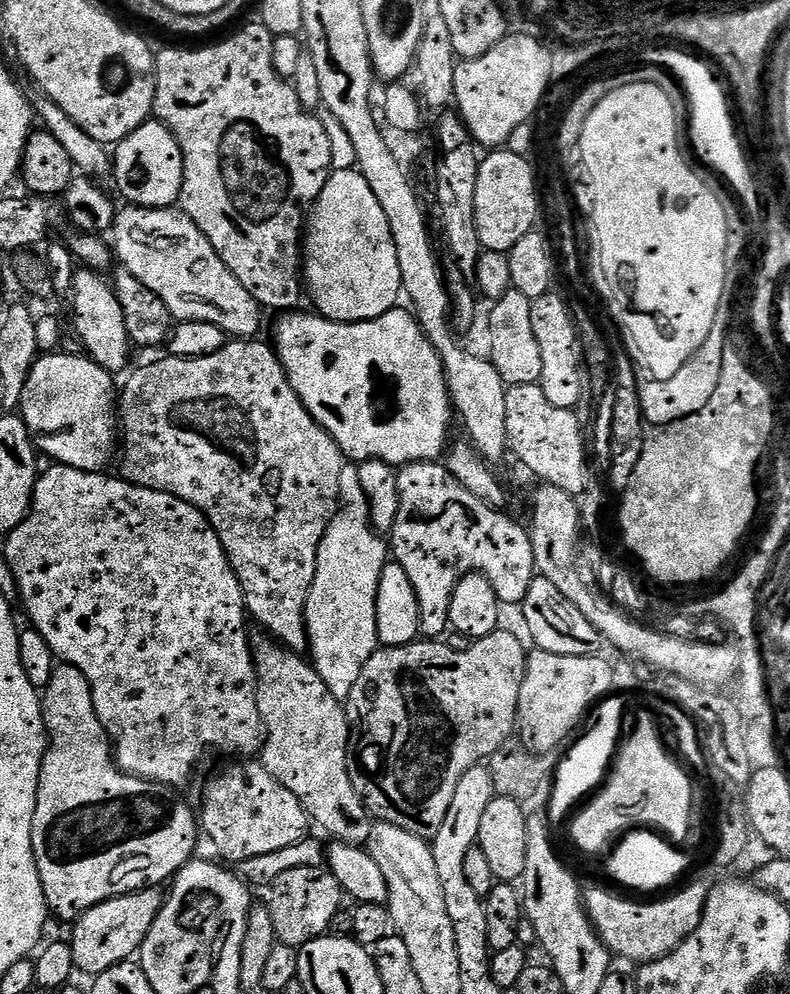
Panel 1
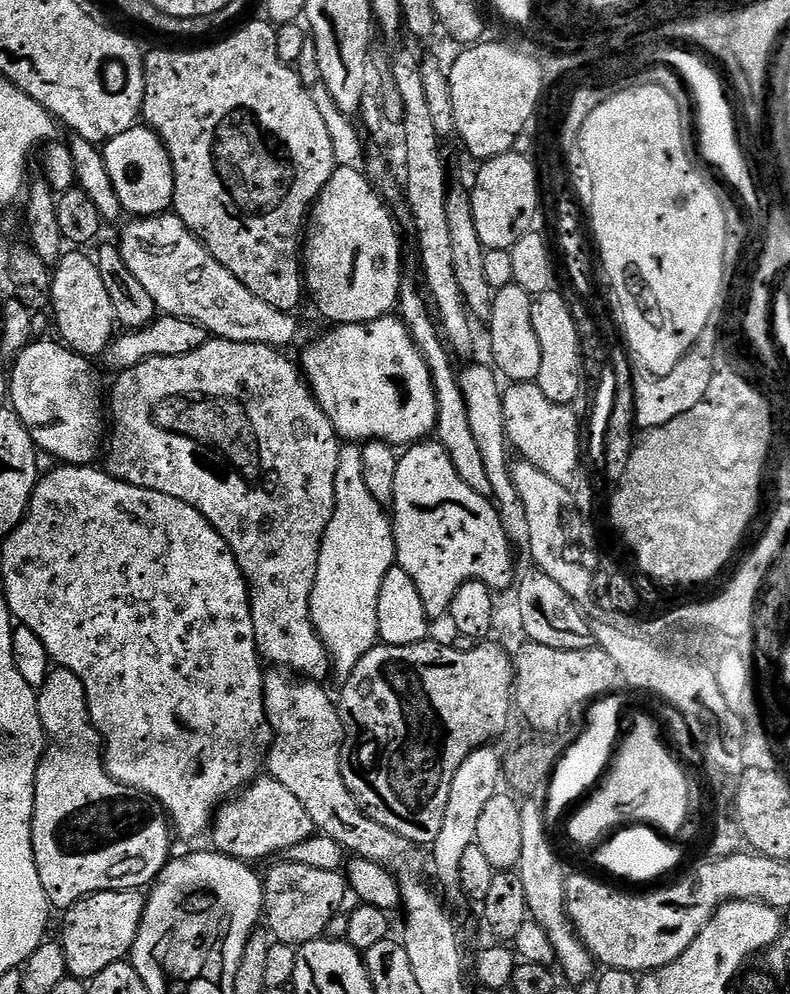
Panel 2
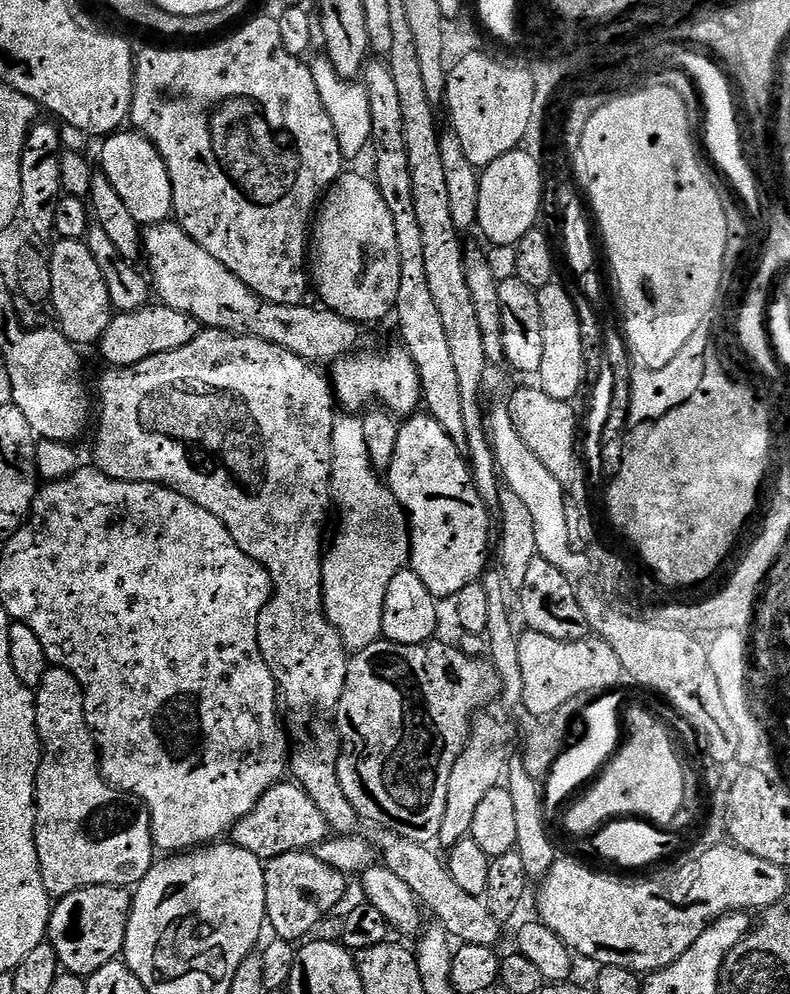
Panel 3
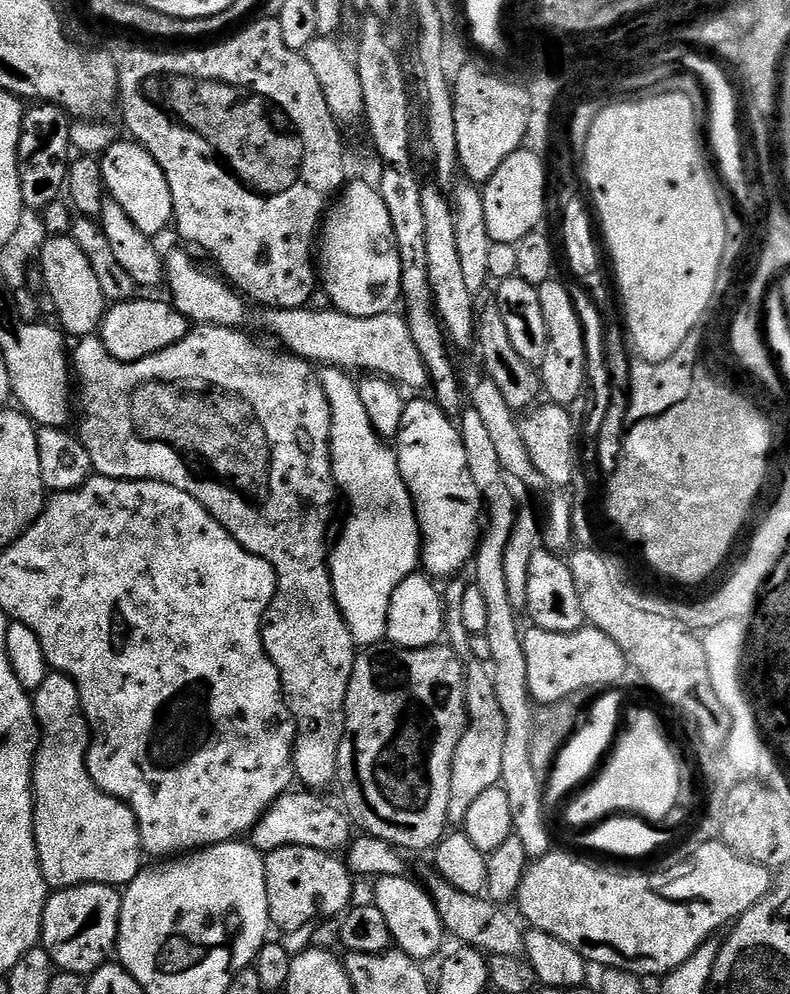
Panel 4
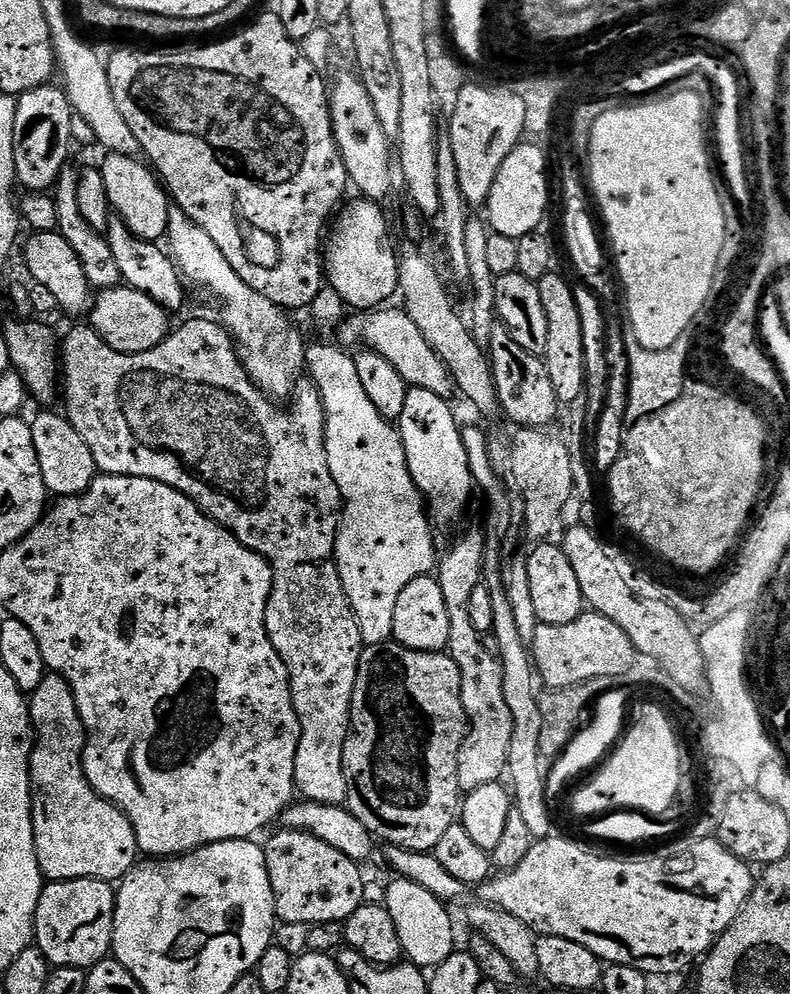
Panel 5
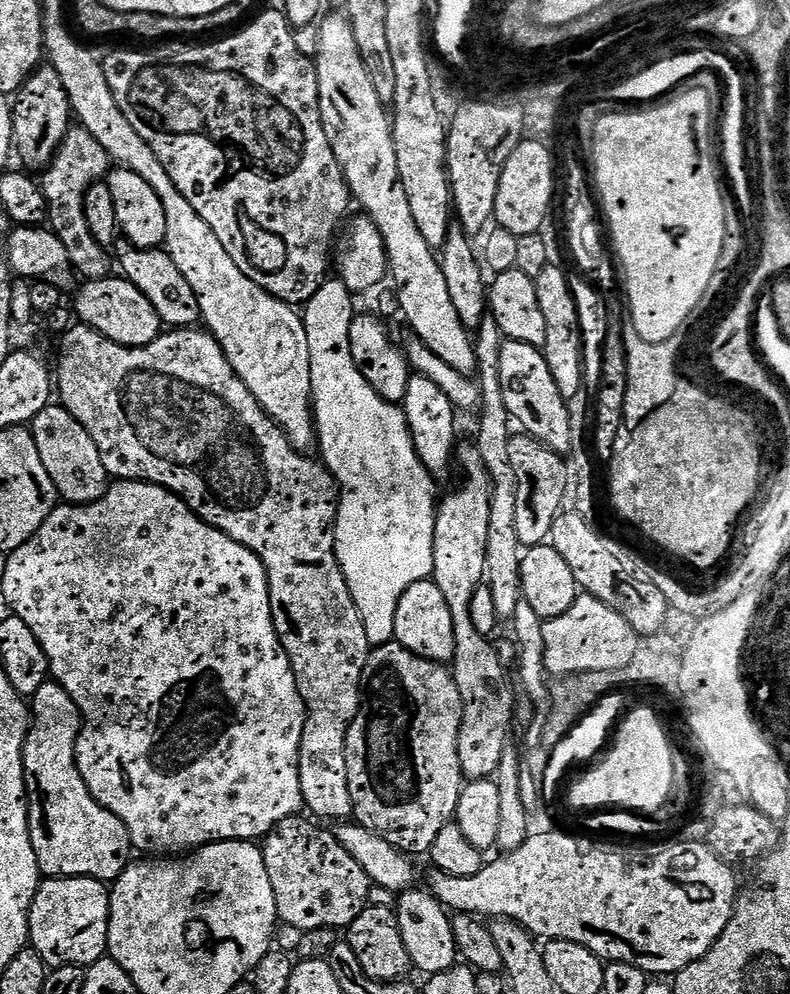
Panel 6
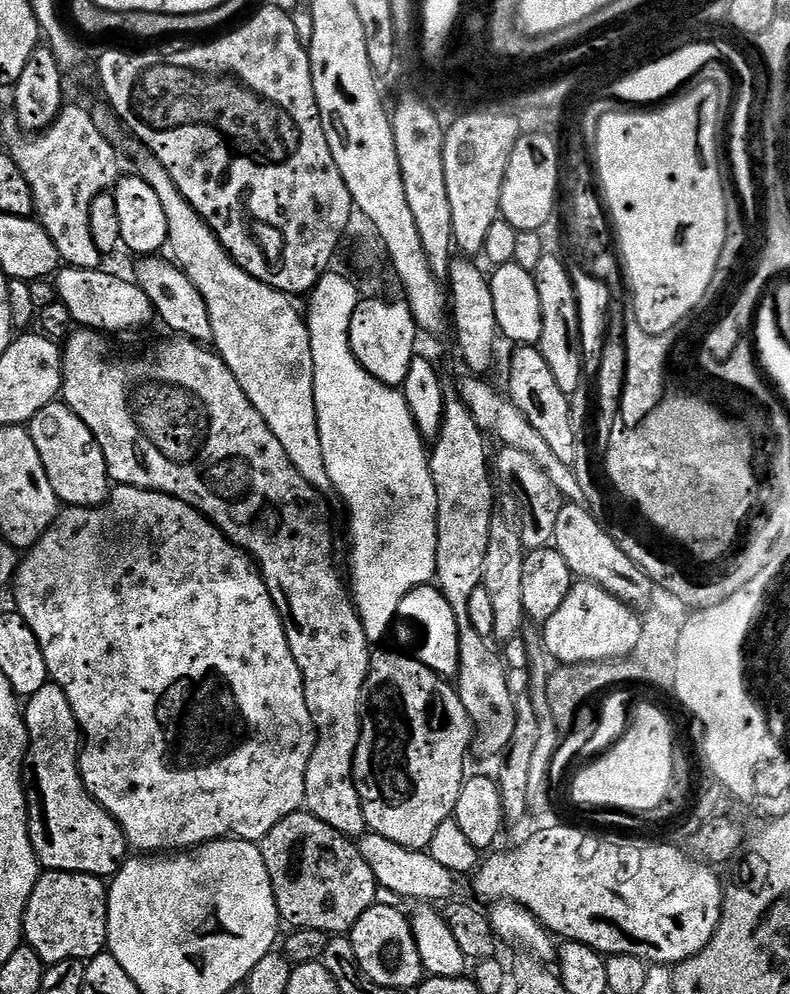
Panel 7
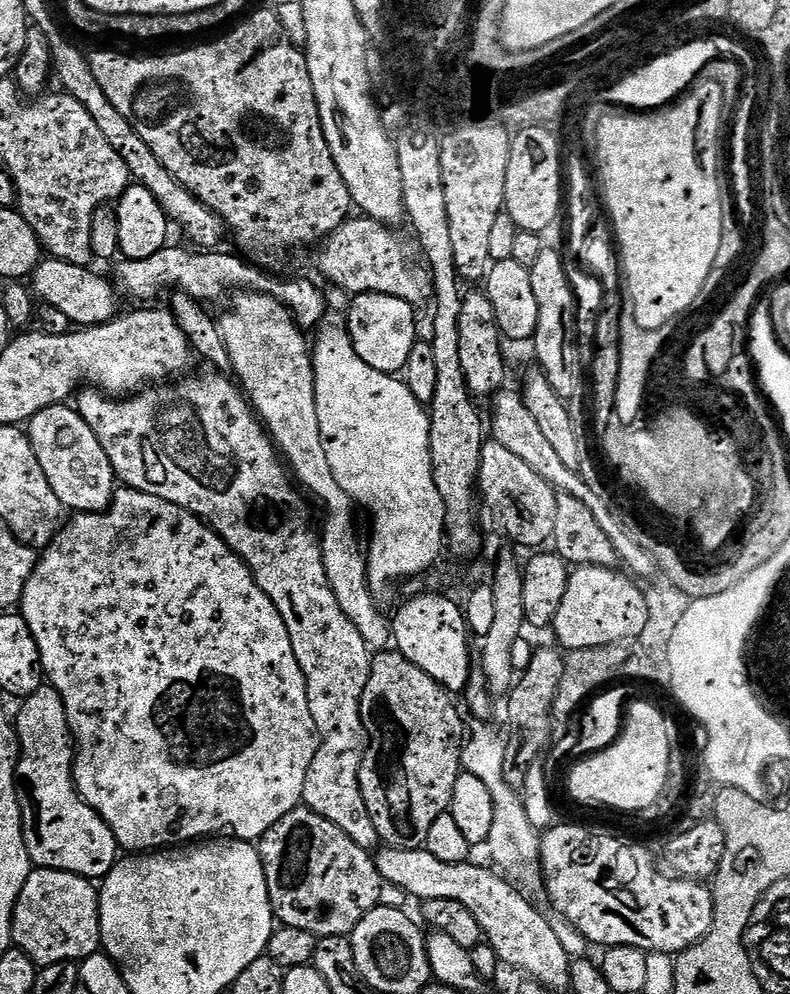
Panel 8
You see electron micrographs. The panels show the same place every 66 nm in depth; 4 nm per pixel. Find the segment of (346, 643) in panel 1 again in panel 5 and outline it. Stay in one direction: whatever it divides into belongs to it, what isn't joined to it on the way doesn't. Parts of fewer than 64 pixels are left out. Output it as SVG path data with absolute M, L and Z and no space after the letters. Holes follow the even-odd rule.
M335 343L333 345L316 344L313 348L311 345L306 352L306 372L317 390L319 390L320 397L324 403L324 445L326 446L326 458L330 466L330 474L334 478L334 482L338 482L338 490L344 499L344 510L340 522L340 529L336 532L334 563L338 574L342 578L342 590L346 590L346 598L356 615L358 630L362 634L365 645L386 644L393 639L394 610L398 610L398 597L402 595L402 590L406 590L406 586L410 586L410 582L414 582L414 578L427 576L437 567L438 548L436 552L436 546L432 542L434 528L430 523L424 496L418 490L414 478L410 478L410 470L406 466L406 450L402 446L399 427L382 414L378 414L378 410L374 407L374 402L370 402L370 397L367 396L366 389L362 387L362 381L358 378L358 366L356 365L355 359L351 355L347 356L347 354L349 353L343 347L337 346Z

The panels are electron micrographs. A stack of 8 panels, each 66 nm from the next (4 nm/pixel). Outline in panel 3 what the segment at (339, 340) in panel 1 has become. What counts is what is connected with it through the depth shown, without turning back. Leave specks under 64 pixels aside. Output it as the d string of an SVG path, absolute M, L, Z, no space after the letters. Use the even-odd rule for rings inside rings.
M403 347L390 348L386 354L356 350L331 365L330 383L341 409L360 414L373 406L383 406L397 418L407 418L421 407L420 375Z

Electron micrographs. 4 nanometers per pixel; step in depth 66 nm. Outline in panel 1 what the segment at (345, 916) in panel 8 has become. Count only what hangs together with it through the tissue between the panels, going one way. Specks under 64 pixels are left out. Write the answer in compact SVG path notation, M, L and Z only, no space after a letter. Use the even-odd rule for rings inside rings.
M327 867L286 870L286 874L281 874L278 882L272 884L270 895L276 939L297 950L306 942L325 935L331 929L334 918L345 907L346 901L344 887Z

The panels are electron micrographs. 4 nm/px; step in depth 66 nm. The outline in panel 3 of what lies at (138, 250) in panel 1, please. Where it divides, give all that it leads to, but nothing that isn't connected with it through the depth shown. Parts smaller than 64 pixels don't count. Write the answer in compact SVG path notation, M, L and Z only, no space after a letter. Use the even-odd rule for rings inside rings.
M167 220L160 225L151 225L145 229L142 236L142 250L145 259L148 258L148 269L153 287L161 303L179 313L189 313L203 327L221 329L234 333L236 336L262 338L272 345L282 346L291 353L298 354L304 360L334 362L357 349L360 334L359 325L355 321L342 318L336 312L325 308L312 308L310 304L286 305L274 304L249 290L236 275L228 270L216 258L207 254L206 250L196 242L175 221Z

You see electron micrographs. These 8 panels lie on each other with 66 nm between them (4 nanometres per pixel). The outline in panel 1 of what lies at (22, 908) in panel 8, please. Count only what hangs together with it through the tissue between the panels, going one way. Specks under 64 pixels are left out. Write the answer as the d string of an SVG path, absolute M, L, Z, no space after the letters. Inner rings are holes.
M159 887L144 888L141 892L131 892L125 896L115 896L113 900L107 900L91 908L88 912L84 912L75 921L74 927L76 929L73 930L72 937L70 937L77 969L81 973L84 971L88 978L95 978L114 966L131 961L139 953L140 947L144 945L144 939L150 934L151 927L154 926L154 920L158 918L158 914L164 908L166 896L163 891L161 893L160 891Z

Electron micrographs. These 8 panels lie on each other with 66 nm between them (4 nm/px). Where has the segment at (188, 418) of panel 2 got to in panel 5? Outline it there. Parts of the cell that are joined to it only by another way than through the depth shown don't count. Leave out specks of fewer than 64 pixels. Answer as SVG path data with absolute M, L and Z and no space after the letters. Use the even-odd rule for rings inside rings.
M188 320L181 328L173 327L168 337L158 346L154 346L154 350L146 350L142 354L122 354L114 350L91 326L70 329L68 337L65 340L63 337L62 340L62 400L63 396L65 408L63 411L68 421L72 423L74 430L78 430L86 446L90 446L90 454L94 454L94 462L103 475L150 478L154 482L162 482L186 494L211 520L217 520L228 532L238 538L238 542L245 544L249 550L264 557L272 565L272 593L266 606L266 634L274 650L278 650L278 658L282 658L286 666L288 680L292 684L294 710L300 715L300 741L298 754L294 758L296 791L305 801L343 805L348 799L344 773L344 747L348 741L348 729L352 727L352 699L354 682L358 678L358 662L366 645L358 630L354 610L346 598L346 590L342 590L342 578L334 563L336 532L340 529L344 499L338 490L338 482L334 482L330 474L324 445L324 403L315 384L311 379L301 378L296 384L296 389L292 391L287 412L284 406L265 396L264 391L248 377L239 351L223 323L216 321L215 324L212 320Z

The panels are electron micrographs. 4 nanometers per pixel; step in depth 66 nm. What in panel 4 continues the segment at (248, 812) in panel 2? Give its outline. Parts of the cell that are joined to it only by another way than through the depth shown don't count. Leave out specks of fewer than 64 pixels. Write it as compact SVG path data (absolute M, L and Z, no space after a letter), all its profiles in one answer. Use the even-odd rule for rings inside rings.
M308 790L287 792L271 805L250 834L250 842L262 854L282 846L302 845L333 854L347 849L354 839L353 821L343 807L328 804L319 793Z

